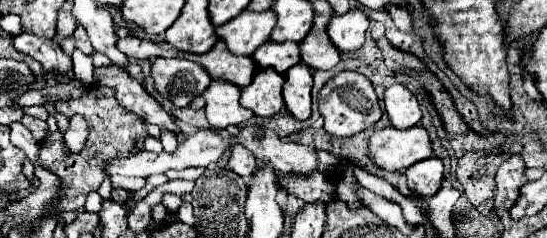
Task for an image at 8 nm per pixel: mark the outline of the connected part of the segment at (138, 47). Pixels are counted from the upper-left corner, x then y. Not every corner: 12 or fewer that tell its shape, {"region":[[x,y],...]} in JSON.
{"region":[[137,36],[117,42],[129,58],[167,58],[183,56],[175,48],[165,50],[151,40]]}

